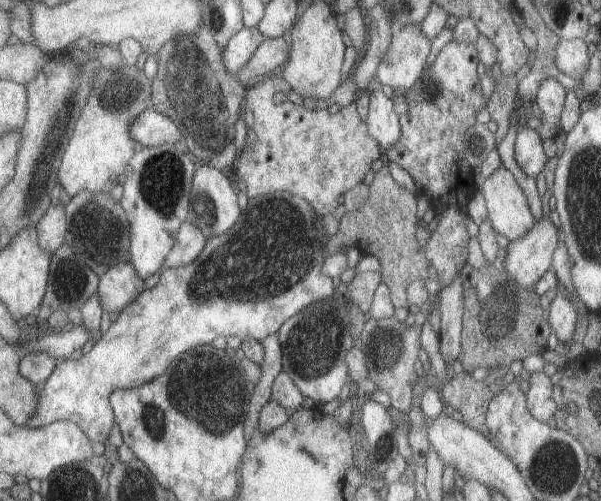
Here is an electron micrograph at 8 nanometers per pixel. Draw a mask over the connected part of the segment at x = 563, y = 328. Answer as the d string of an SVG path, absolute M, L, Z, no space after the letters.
M556 291L556 297L552 299L550 303L550 309L548 309L548 321L554 329L554 335L558 339L570 339L572 333L576 331L576 305L570 303L570 299L566 299L562 293Z

